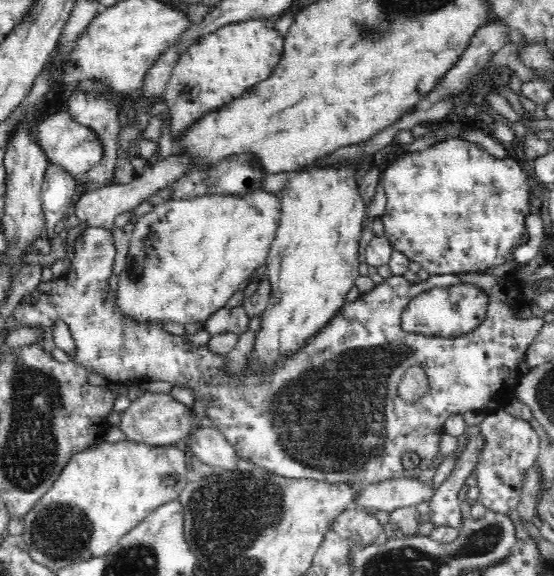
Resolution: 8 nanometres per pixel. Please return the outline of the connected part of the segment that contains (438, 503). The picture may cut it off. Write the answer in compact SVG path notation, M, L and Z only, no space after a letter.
M481 433L469 438L469 443L456 460L454 470L441 486L436 489L432 498L428 500L428 521L434 527L446 525L458 530L461 528L463 522L458 491L472 474L484 443L484 436Z

